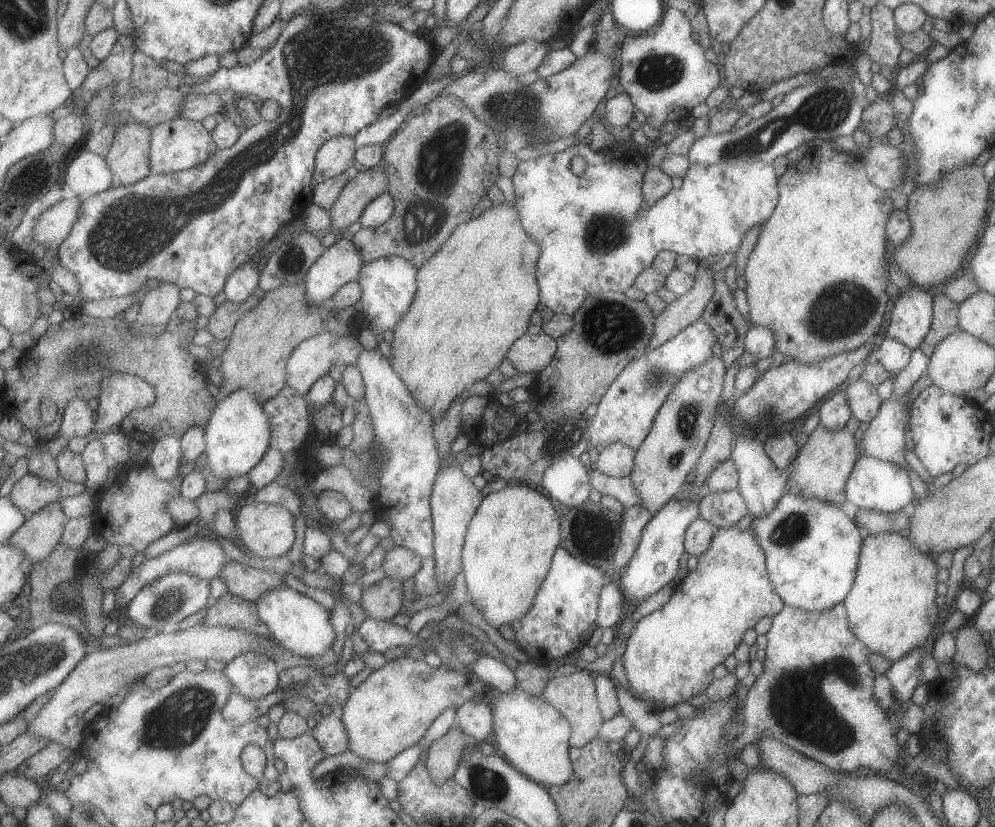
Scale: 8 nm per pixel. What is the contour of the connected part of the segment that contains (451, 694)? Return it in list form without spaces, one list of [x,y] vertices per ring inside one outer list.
[[[404,657],[375,670],[351,695],[343,721],[349,730],[350,749],[365,761],[389,764],[396,756],[417,746],[434,722],[454,706],[484,696],[488,685],[475,671],[460,673],[443,665],[432,668],[424,660]]]

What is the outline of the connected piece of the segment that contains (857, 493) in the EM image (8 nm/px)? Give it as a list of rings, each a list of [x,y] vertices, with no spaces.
[[[871,457],[858,458],[846,484],[846,499],[858,505],[860,509],[894,513],[903,509],[910,509],[916,496],[910,485],[908,470]]]

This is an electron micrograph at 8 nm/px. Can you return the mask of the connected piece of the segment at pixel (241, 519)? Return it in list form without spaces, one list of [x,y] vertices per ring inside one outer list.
[[[255,501],[253,504],[242,506],[238,511],[237,524],[240,528],[240,535],[243,544],[250,555],[256,555],[263,558],[280,558],[287,556],[288,552],[296,544],[296,520],[297,517],[282,504],[262,503]]]

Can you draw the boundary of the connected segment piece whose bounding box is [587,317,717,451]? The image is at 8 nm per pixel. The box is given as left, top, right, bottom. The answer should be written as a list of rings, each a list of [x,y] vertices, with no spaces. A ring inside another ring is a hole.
[[[701,317],[684,328],[675,338],[634,360],[617,377],[605,399],[598,405],[596,415],[588,421],[590,443],[598,449],[613,443],[623,443],[637,451],[649,435],[658,410],[682,374],[716,357],[712,350],[716,340],[715,331]]]

